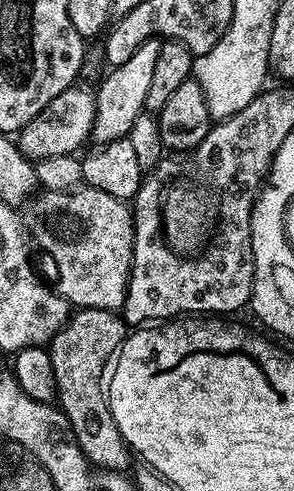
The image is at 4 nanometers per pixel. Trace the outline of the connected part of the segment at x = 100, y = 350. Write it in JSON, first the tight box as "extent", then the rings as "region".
{"extent":[48,308,135,471],"region":[[[78,308],[48,346],[51,367],[55,367],[59,408],[67,415],[90,466],[101,471],[125,471],[135,461],[133,450],[123,439],[109,410],[107,374],[127,336],[126,322],[124,325],[117,316],[111,309]]]}

